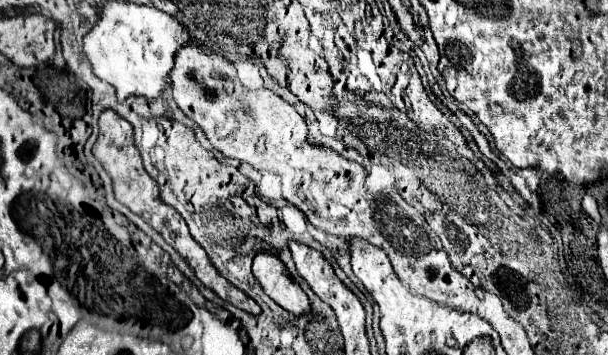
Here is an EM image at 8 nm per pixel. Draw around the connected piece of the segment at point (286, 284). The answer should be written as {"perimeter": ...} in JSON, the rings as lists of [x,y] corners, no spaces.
{"perimeter":[[[259,252],[253,258],[253,276],[263,286],[265,294],[293,316],[311,312],[309,298],[303,288],[293,280],[283,262],[271,252]]]}

